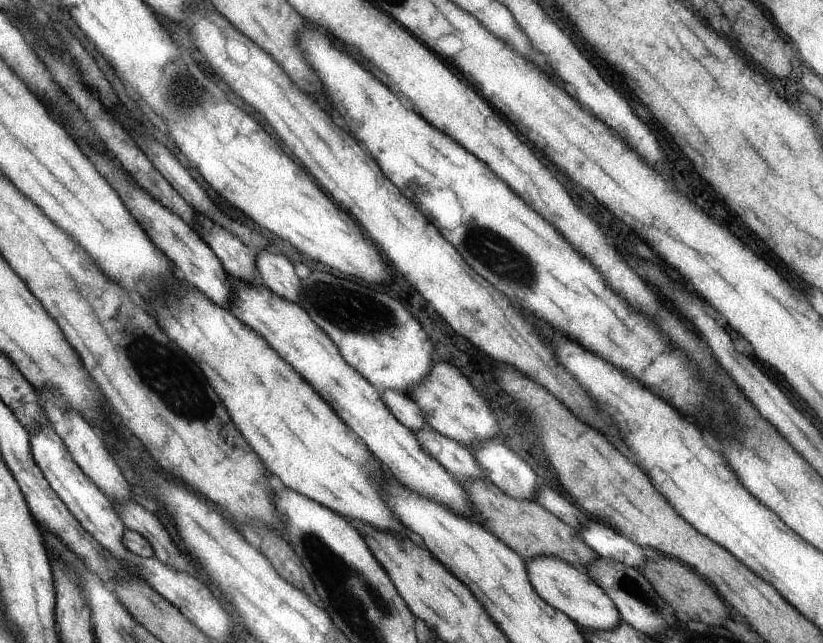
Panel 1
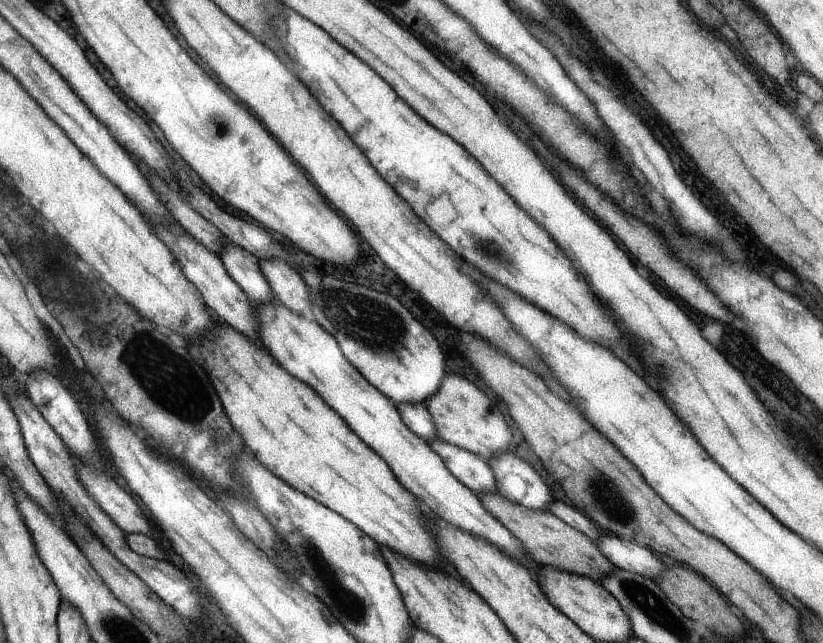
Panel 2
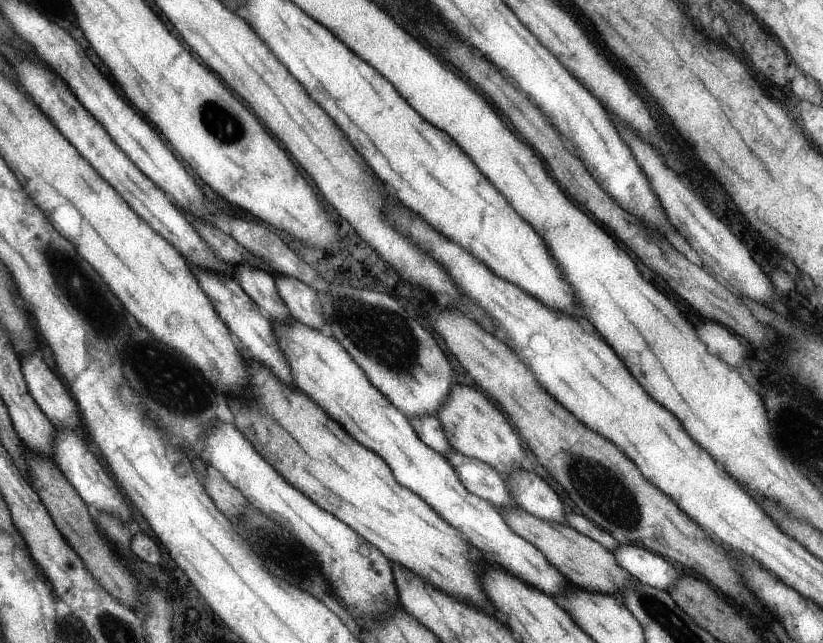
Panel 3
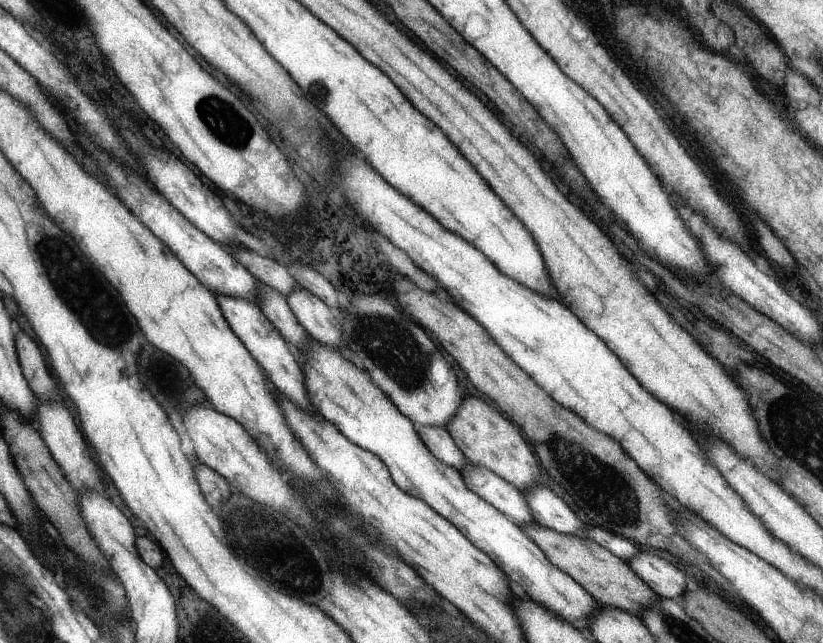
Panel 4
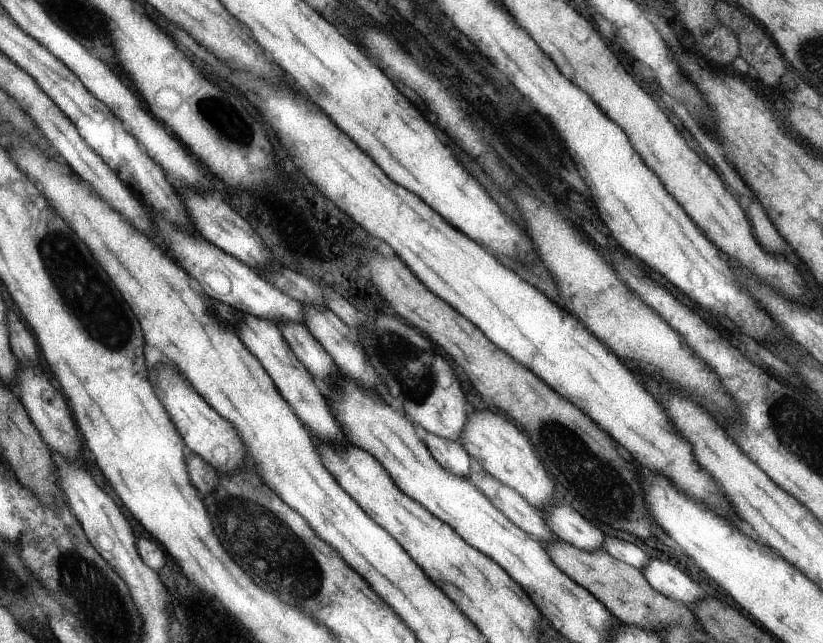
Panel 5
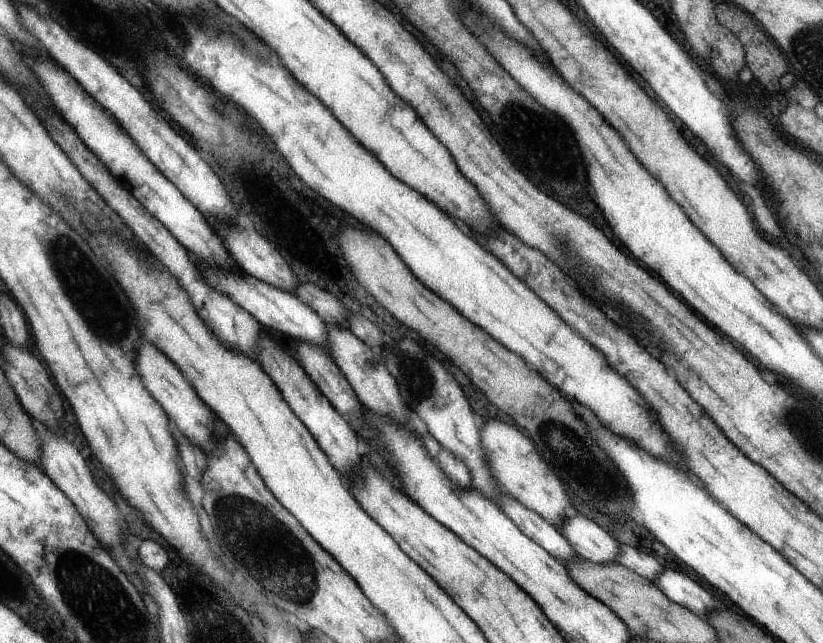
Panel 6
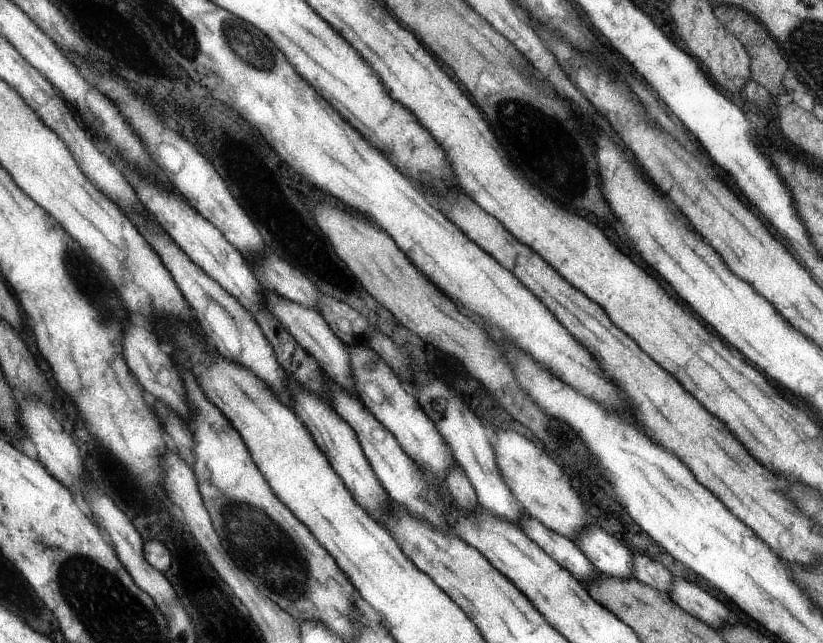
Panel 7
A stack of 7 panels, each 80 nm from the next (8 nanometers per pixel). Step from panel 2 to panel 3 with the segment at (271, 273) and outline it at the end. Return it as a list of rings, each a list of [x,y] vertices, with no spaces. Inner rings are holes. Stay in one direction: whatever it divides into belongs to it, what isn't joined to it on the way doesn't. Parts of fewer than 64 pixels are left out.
[[[278,273],[273,279],[292,318],[331,335],[330,327],[323,317],[323,309],[317,300],[317,293],[310,285],[284,273]]]

